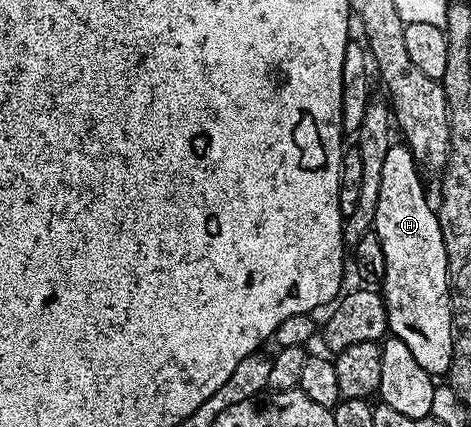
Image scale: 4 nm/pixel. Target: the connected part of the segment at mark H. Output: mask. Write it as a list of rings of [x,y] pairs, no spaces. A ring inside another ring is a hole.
[[[394,142],[383,157],[383,173],[379,177],[379,201],[375,205],[372,230],[383,245],[383,257],[387,261],[383,280],[383,298],[387,309],[387,321],[392,338],[403,341],[423,365],[428,375],[445,377],[449,374],[453,356],[453,308],[449,289],[449,262],[443,245],[443,233],[437,220],[434,204],[429,204],[425,187],[421,184],[422,172],[413,159],[413,154],[404,142]]]

